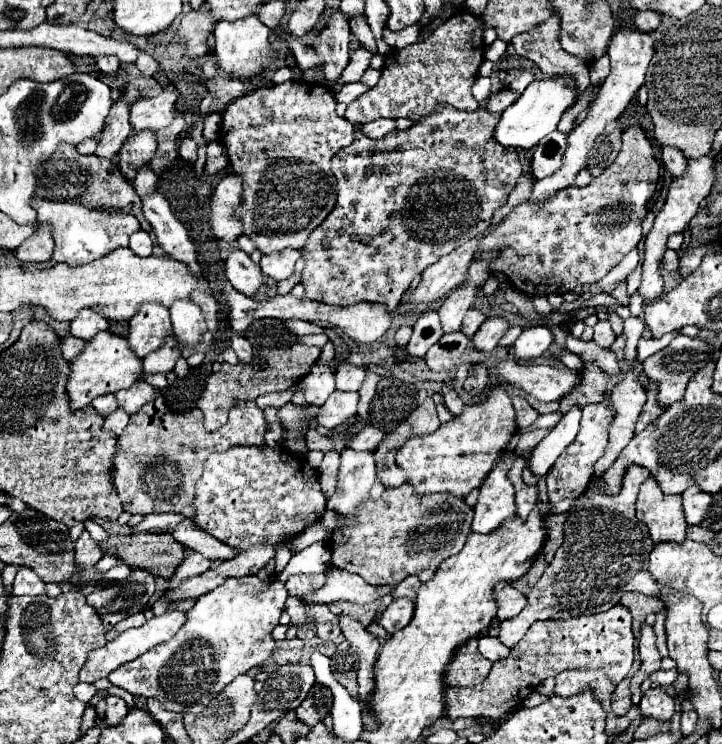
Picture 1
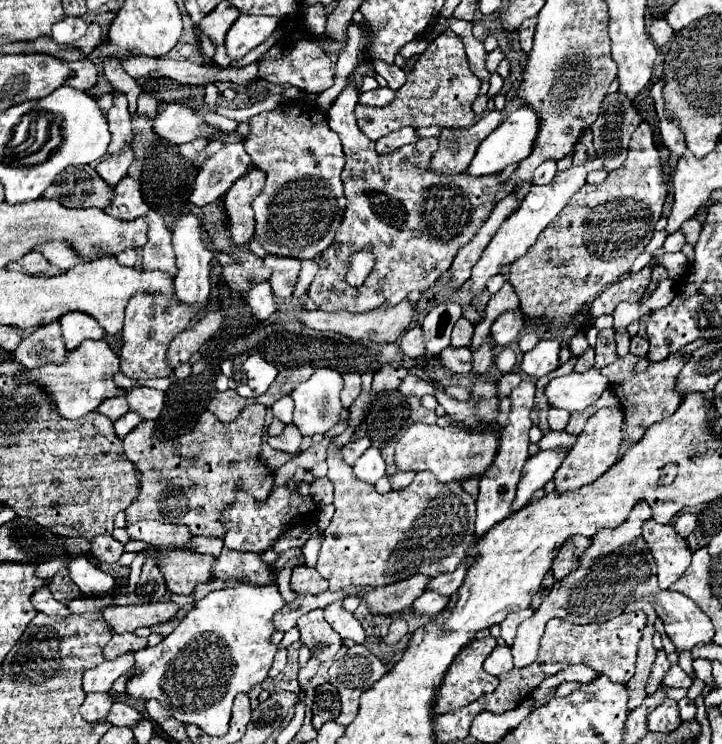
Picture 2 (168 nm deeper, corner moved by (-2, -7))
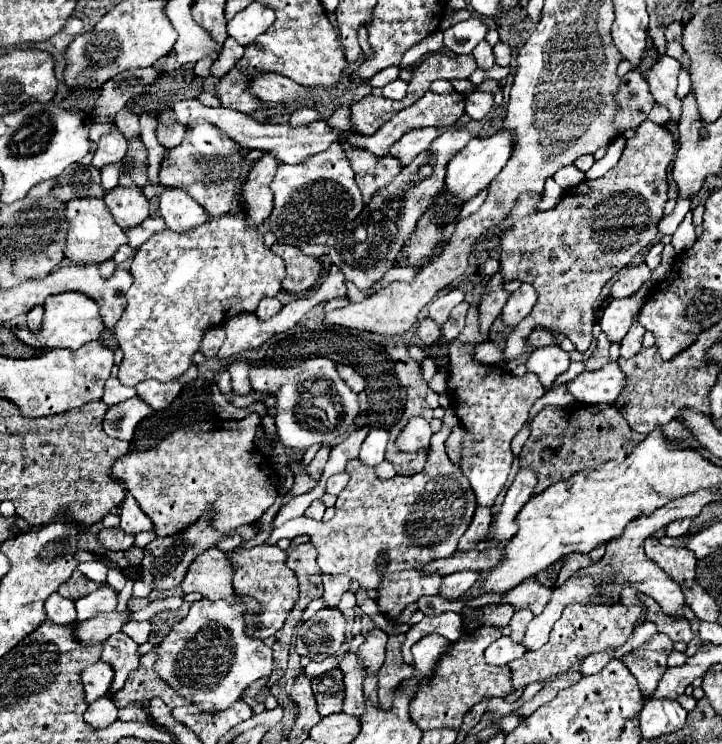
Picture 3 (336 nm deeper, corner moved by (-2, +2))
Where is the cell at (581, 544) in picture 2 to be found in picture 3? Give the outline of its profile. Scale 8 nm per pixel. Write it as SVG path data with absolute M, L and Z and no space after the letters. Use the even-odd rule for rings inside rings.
M600 546L592 552L592 554L568 554L564 556L564 562L562 562L562 568L560 568L560 574L558 574L558 580L556 580L556 586L560 586L564 580L568 580L578 568L586 568L590 566L592 562L596 562L600 558Z

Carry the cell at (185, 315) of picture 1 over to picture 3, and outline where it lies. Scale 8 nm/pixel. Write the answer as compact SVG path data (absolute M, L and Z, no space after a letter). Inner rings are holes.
M172 188L160 196L160 212L168 226L174 232L186 232L194 226L202 226L210 220L208 212L200 208L196 200L192 200L184 190Z

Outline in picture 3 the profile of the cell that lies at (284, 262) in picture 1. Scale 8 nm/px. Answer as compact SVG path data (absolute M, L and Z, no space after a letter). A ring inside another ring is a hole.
M274 244L272 252L278 254L286 264L286 276L282 282L282 288L290 294L302 294L308 288L312 288L320 276L320 260L310 258L300 252L296 246L286 244Z

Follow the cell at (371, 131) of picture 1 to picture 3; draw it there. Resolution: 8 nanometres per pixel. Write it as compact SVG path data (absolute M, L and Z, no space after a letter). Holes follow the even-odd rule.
M420 128L420 130L408 130L408 134L404 134L404 138L400 138L400 142L396 142L396 146L392 146L390 154L400 158L402 164L410 164L422 150L426 150L430 146L430 142L440 134L438 128Z

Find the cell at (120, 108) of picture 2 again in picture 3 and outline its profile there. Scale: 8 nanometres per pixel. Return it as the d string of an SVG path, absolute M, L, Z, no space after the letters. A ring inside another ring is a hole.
M112 124L110 132L104 134L100 138L100 142L96 144L96 152L94 152L94 158L92 158L92 166L104 168L106 164L120 162L124 158L124 154L126 154L126 144L128 144L128 140L120 132L120 128L116 124Z

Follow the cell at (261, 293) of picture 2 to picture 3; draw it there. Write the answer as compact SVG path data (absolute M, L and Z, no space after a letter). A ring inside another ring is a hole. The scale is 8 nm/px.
M262 298L260 304L258 304L258 308L256 308L256 316L262 318L262 320L272 318L274 314L280 312L280 308L282 308L282 304L280 304L278 298Z

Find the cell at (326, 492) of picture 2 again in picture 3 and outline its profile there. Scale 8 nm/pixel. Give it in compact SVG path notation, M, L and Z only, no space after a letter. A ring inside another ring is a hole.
M346 472L344 474L336 474L336 476L330 476L328 482L326 482L326 492L338 496L344 490L346 484L348 484L348 474Z

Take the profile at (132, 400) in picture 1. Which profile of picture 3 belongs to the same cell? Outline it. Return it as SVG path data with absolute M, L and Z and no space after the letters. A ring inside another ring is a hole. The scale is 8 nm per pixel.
M144 380L140 384L134 386L138 396L150 404L154 410L162 410L166 406L172 404L172 400L178 396L180 392L180 384L178 382L156 382L156 380Z

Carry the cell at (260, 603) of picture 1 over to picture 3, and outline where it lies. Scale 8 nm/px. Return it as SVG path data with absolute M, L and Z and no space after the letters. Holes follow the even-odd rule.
M236 596L234 602L212 602L202 598L194 602L188 616L176 622L168 636L156 646L156 674L164 678L176 694L188 698L194 706L208 714L228 708L240 698L240 692L248 684L262 676L270 676L272 672L272 648L260 638L246 634L246 614L258 618L260 604L254 602L254 598L242 600Z

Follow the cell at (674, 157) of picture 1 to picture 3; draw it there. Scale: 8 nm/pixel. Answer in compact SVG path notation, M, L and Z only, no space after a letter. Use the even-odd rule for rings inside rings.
M662 56L648 72L650 92L658 104L668 108L672 122L678 122L682 114L682 100L676 96L680 70L682 70L682 64L678 60L670 56Z

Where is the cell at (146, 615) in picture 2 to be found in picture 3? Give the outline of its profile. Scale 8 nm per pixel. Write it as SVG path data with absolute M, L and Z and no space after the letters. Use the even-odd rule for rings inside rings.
M130 610L100 612L98 616L80 622L76 626L76 636L84 644L98 644L104 642L110 634L116 634L122 628L122 624L126 624L128 620L130 620Z

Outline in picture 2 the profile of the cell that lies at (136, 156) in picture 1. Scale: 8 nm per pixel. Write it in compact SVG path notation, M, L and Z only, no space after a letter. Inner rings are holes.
M124 177L116 187L114 187L114 197L110 205L104 209L106 215L112 215L122 221L132 221L142 215L146 215L150 207L144 203L142 193L140 193L140 181L132 177Z

